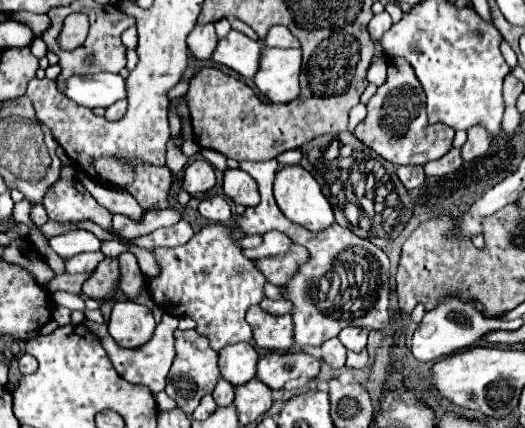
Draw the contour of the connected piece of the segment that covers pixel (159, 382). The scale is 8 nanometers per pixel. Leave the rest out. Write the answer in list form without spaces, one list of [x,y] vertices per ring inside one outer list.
[[[163,313],[161,323],[157,325],[157,329],[155,329],[155,333],[153,333],[153,339],[151,339],[149,343],[141,345],[141,349],[125,349],[125,347],[119,347],[119,345],[113,341],[113,337],[107,333],[105,323],[101,323],[101,325],[89,325],[89,323],[85,321],[85,325],[89,327],[91,333],[95,333],[95,335],[101,339],[105,351],[109,353],[111,363],[115,365],[117,373],[119,373],[125,381],[137,383],[137,385],[147,385],[153,393],[159,393],[159,391],[165,389],[165,379],[167,379],[169,367],[171,367],[173,357],[175,357],[175,337],[173,337],[173,333],[175,333],[175,329],[177,329],[177,325],[179,325],[179,319],[177,319],[175,315]]]

